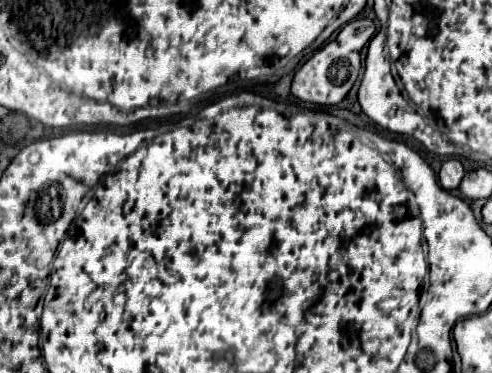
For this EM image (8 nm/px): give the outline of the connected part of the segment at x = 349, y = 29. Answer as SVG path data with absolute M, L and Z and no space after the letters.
M351 20L339 34L337 34L337 44L347 50L361 50L375 34L375 24L371 20Z

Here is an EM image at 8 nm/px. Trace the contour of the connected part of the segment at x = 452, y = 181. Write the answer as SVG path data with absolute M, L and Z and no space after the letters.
M451 158L451 160L443 162L443 166L441 166L441 170L439 170L439 184L441 184L445 190L455 190L455 188L459 186L463 174L465 174L463 164L461 164L459 160Z

